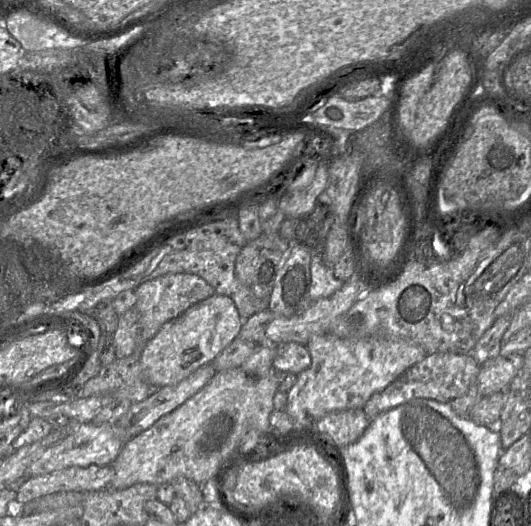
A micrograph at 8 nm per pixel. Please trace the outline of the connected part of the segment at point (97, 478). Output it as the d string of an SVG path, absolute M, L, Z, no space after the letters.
M113 464L71 467L41 476L28 477L18 489L17 502L27 503L57 492L94 492L110 488Z

